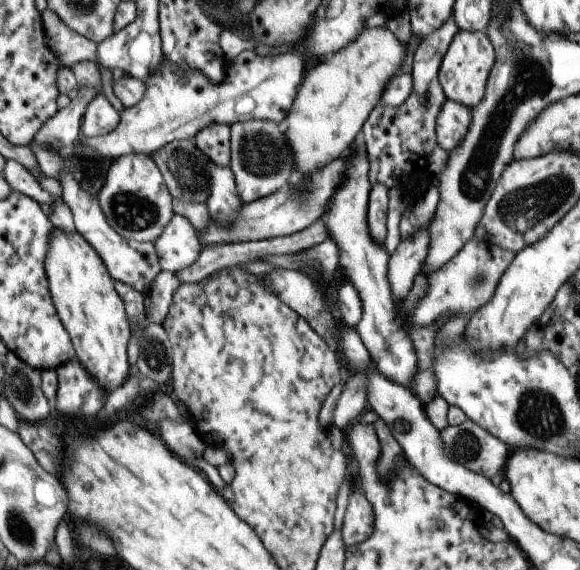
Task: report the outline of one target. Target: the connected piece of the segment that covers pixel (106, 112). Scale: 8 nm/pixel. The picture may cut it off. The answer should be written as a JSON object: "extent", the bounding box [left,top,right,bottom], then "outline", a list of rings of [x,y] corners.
{"extent":[80,93,120,137],"outline":[[[97,93],[85,106],[80,117],[80,135],[83,137],[102,136],[116,128],[120,115],[101,93]]]}

